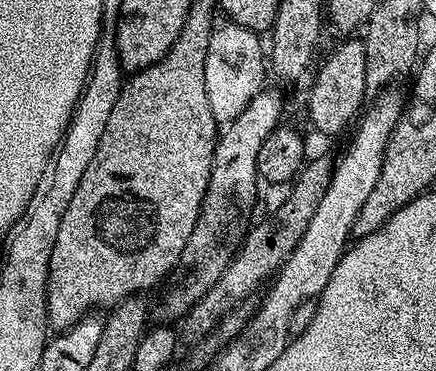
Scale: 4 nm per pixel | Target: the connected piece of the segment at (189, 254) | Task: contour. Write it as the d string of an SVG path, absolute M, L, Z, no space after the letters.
M264 88L237 116L237 120L226 123L222 127L215 143L211 179L207 185L207 197L203 200L203 211L199 214L197 224L193 228L193 236L189 236L189 244L182 256L184 263L191 265L191 275L187 282L175 286L163 298L163 314L167 318L182 319L187 311L207 293L215 281L225 272L225 268L237 249L236 239L240 237L238 206L247 206L256 200L255 182L260 177L257 156L261 144L281 123L283 118L283 98L275 90Z

